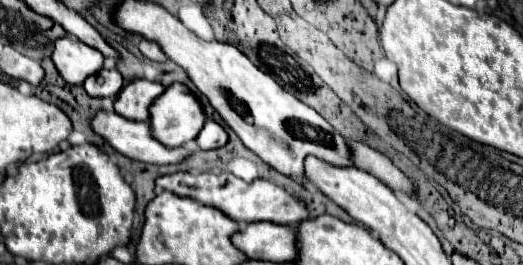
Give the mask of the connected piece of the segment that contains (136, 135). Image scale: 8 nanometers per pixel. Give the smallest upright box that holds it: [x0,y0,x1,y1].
[92,110,190,166]

